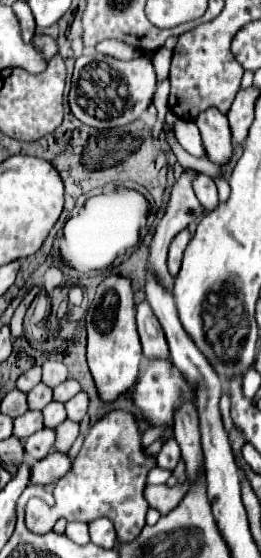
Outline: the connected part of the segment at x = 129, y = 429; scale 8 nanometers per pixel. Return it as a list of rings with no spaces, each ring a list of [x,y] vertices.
[[[111,410],[105,414],[85,436],[85,442],[73,462],[73,468],[63,476],[55,490],[55,506],[43,506],[39,499],[33,498],[27,508],[27,528],[33,532],[47,532],[59,518],[67,522],[91,522],[95,518],[109,518],[117,530],[121,542],[135,538],[145,526],[145,514],[149,504],[143,496],[149,470],[157,468],[157,458],[147,454],[141,444],[141,428],[137,416],[127,410]]]

